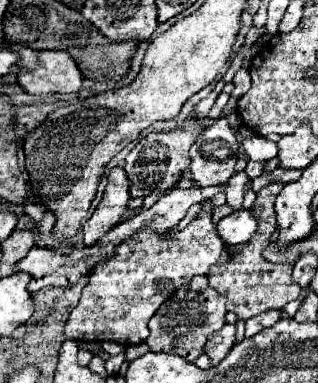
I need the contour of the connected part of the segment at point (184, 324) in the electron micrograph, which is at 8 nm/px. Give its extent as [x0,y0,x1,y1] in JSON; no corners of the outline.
[145,275,227,361]

